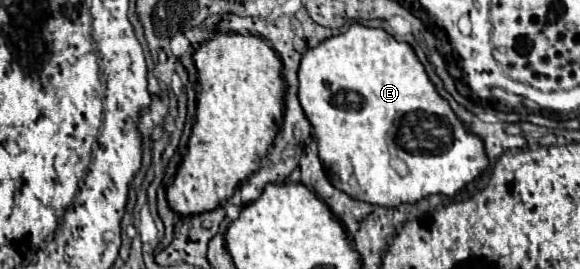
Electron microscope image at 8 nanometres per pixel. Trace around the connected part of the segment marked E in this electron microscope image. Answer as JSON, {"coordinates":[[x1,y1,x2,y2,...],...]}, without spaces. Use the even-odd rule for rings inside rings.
{"coordinates":[[354,23,354,25,348,27,346,33,340,33,336,37,324,39,318,47,306,51,306,55,302,55,302,61,300,61,300,67,298,67,298,101,302,105,304,117,312,125,314,139,318,143,320,161,324,163,324,167,328,169,332,179,340,179,342,191,346,195,350,195,352,199,358,199,358,201,364,201,364,203,372,203,372,205,382,205,382,207,396,207,400,203,416,203,422,197,432,195,432,193,440,193,440,195,452,197,466,183,470,183,474,177,478,177,488,167,488,159,486,159,482,141,478,137,466,133,466,129,462,127,462,121,454,115,450,105,436,93,436,89,430,83,424,67,418,63,412,47,408,43,396,41,392,35,388,35,382,29,370,29,370,27]]}

